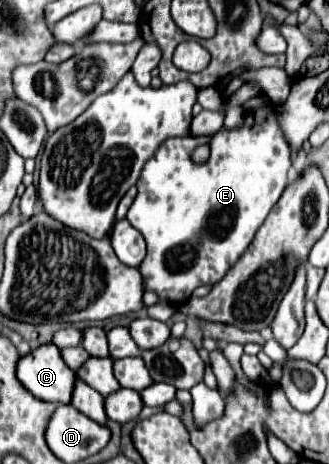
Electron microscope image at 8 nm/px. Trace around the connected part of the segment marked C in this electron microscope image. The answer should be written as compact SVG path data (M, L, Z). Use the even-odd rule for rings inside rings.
M39 346L17 360L17 380L39 400L69 404L75 384L75 372L65 366L59 348Z

